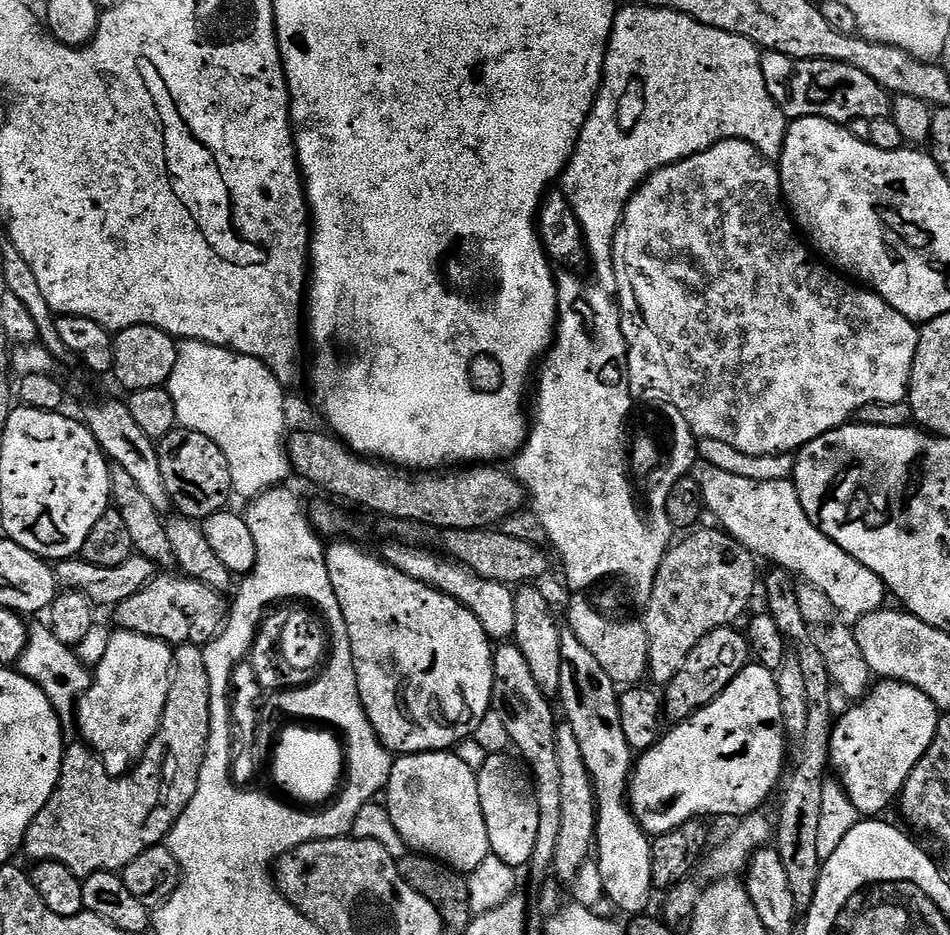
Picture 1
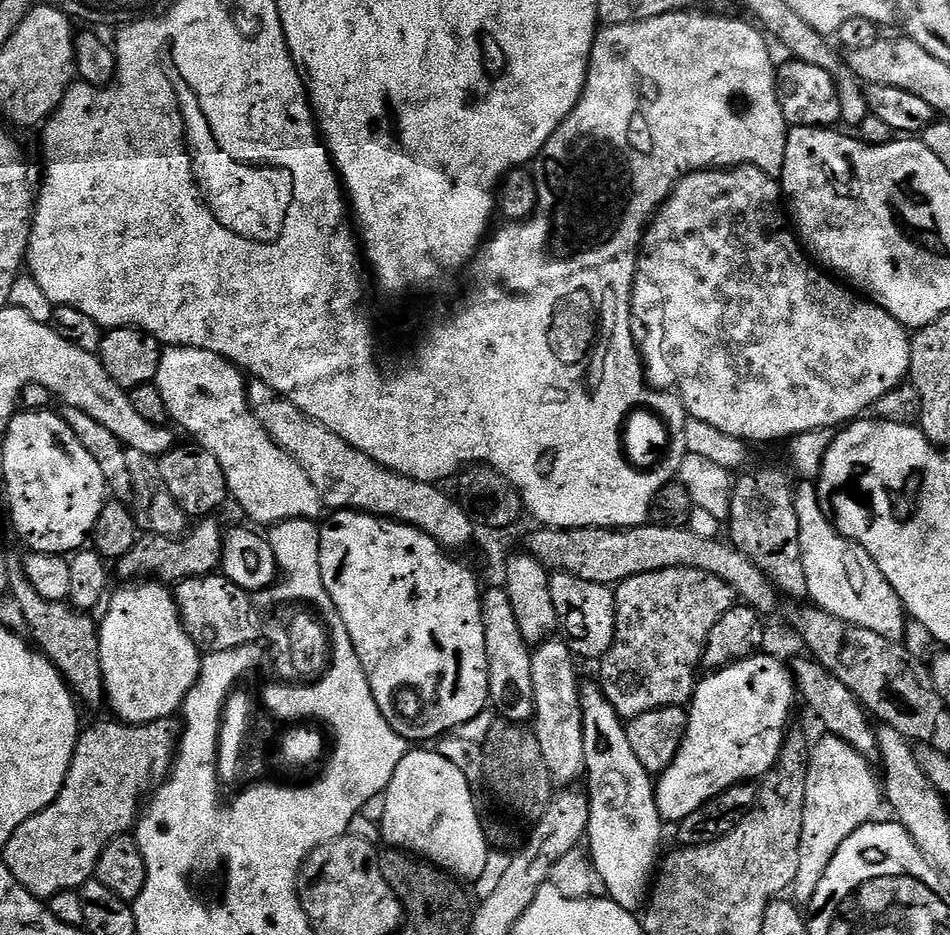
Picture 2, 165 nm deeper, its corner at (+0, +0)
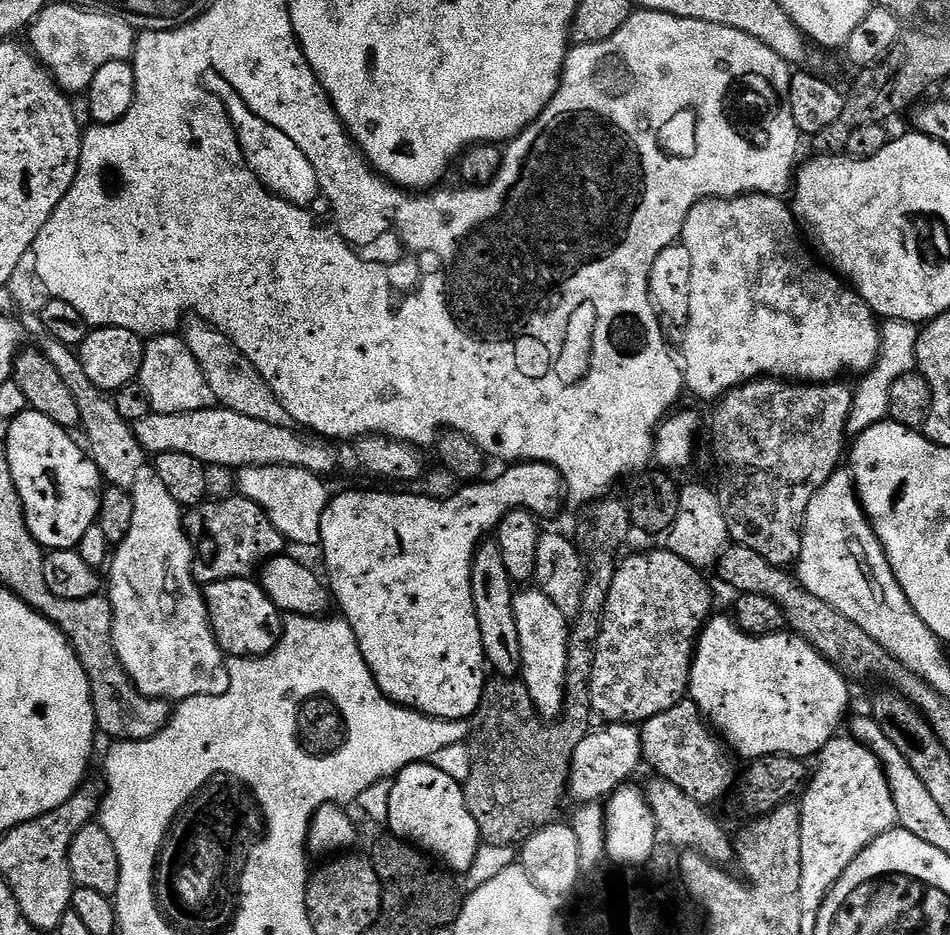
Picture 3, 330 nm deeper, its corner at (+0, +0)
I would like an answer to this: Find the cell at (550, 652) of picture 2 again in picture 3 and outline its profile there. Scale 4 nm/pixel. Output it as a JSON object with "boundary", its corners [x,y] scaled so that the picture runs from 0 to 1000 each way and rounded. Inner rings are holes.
{"boundary":[[[563,627],[553,628],[540,636],[541,657],[545,665],[545,684],[549,687],[549,712],[546,726],[551,727],[558,742],[558,751],[566,764],[584,772],[594,764],[598,738],[598,678],[600,663]]]}

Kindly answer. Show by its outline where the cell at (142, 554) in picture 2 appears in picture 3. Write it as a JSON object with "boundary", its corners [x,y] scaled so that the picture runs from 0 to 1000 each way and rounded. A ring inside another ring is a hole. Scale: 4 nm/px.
{"boundary":[[[252,528],[240,530],[237,535],[225,535],[209,539],[194,554],[194,564],[197,565],[198,575],[202,579],[202,616],[207,625],[214,627],[231,620],[255,620],[264,617],[273,613],[281,599],[287,599],[289,595],[300,589],[299,572],[291,566],[288,558],[284,558],[282,550],[271,539]]]}

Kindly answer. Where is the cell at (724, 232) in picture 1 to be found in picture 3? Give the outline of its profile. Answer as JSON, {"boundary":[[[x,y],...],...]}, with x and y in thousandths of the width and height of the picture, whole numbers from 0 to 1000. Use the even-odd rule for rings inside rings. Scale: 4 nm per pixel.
{"boundary":[[[788,207],[772,210],[769,212],[746,212],[736,214],[726,225],[720,239],[718,261],[726,270],[726,332],[723,347],[718,351],[720,365],[714,372],[714,381],[718,386],[720,410],[723,418],[729,419],[737,428],[753,430],[769,417],[778,415],[787,406],[799,406],[804,403],[824,404],[831,409],[876,409],[888,397],[908,400],[918,395],[926,381],[927,343],[917,327],[901,313],[900,308],[894,306],[879,290],[873,289],[862,277],[851,271],[848,262],[842,258],[843,245],[836,230],[835,224],[825,219],[826,215],[820,210],[802,210]]]}

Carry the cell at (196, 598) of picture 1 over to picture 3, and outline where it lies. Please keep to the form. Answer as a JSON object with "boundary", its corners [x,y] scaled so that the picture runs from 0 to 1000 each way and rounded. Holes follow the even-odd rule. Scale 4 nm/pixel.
{"boundary":[[[268,619],[231,620],[214,626],[213,632],[223,677],[237,703],[278,702],[295,688],[295,679],[299,676],[297,656]]]}

